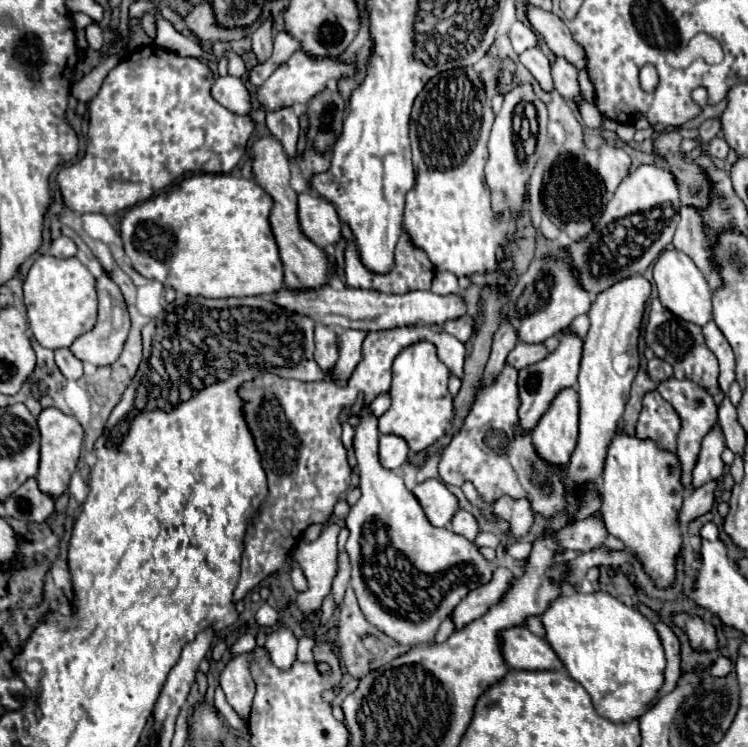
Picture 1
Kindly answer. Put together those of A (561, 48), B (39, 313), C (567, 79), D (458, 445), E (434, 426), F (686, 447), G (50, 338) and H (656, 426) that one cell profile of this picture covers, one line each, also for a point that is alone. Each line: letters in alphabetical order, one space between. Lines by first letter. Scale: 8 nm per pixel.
A
B G
C
D
E
F
H

